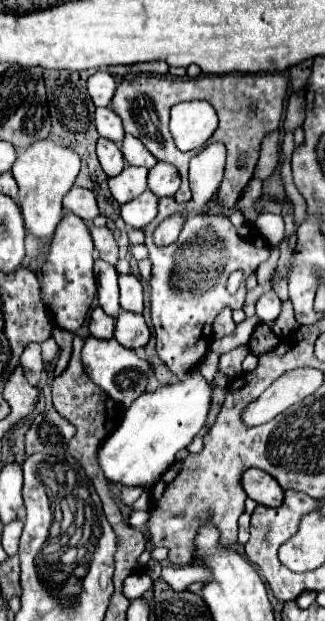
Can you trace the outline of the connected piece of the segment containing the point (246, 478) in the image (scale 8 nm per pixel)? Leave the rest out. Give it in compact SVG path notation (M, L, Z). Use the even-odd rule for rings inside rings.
M246 470L242 476L242 486L246 494L264 506L280 506L284 502L284 488L278 484L278 480L264 470Z

